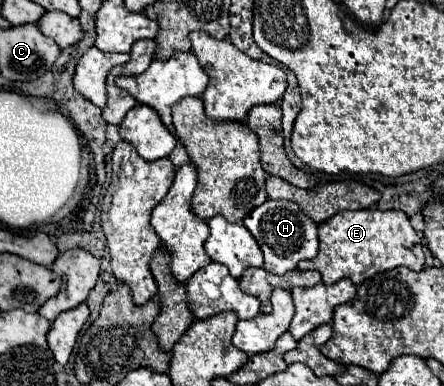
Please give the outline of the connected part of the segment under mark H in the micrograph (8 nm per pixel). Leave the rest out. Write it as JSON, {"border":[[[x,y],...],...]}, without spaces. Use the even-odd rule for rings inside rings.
{"border":[[[265,201],[263,205],[255,207],[243,223],[259,243],[265,255],[263,269],[269,273],[285,275],[287,271],[295,269],[301,259],[313,259],[319,251],[317,225],[293,201]]]}

